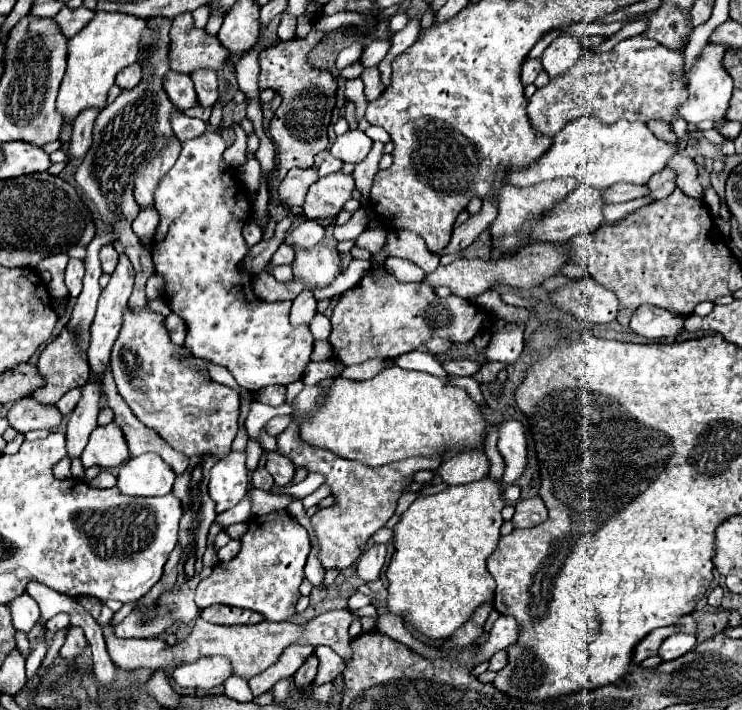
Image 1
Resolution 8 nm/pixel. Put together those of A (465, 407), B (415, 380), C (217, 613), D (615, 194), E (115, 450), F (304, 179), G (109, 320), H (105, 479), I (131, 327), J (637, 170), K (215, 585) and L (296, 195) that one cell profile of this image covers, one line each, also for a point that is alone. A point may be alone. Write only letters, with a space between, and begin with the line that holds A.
A B
C
D
E
F L
G
H
I
J
K

